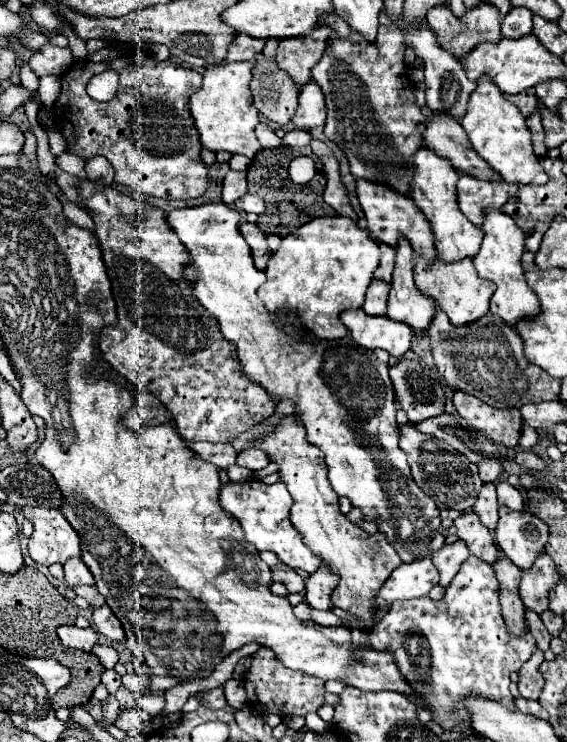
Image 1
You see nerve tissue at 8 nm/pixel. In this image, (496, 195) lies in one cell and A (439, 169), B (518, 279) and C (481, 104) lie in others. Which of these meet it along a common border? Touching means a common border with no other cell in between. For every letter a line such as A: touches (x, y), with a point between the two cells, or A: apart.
A: touches (460, 208)
B: touches (490, 210)
C: touches (511, 182)

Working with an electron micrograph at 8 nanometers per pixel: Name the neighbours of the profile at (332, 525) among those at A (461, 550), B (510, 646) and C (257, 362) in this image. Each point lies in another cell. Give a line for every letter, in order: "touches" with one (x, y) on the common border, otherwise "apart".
A: apart
B: touches (375, 625)
C: touches (320, 451)

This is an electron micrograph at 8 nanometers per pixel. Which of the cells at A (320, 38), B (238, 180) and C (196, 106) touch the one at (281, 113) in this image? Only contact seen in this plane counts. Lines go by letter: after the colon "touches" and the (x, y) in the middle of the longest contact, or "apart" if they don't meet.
A: touches (286, 73)
B: apart
C: touches (251, 91)

